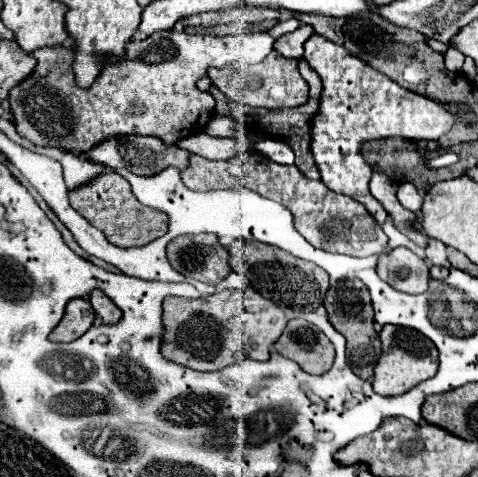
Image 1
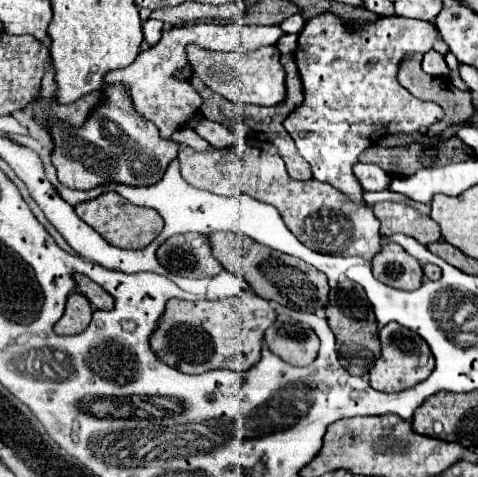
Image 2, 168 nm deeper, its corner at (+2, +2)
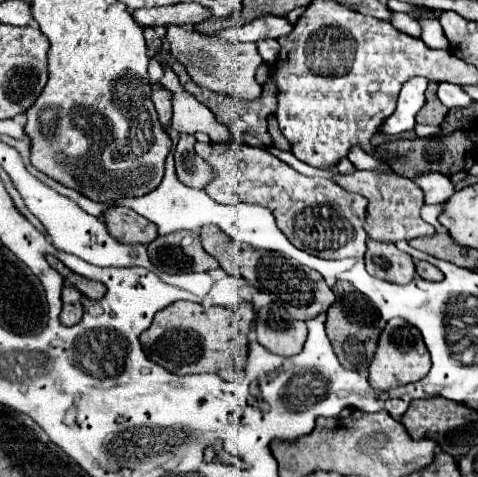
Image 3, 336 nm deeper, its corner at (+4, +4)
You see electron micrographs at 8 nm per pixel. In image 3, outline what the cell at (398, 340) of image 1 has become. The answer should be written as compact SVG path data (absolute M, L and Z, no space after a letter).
M403 318L389 320L381 332L377 352L369 366L369 384L377 390L391 390L391 388L421 380L429 372L429 368L431 368L429 350L425 346L419 330Z

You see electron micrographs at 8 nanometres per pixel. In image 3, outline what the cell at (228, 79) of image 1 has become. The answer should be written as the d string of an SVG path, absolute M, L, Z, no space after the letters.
M175 24L167 26L165 38L169 42L169 54L185 66L187 74L197 86L241 100L255 100L261 96L261 86L255 82L255 70L263 58L259 56L255 44L229 44Z

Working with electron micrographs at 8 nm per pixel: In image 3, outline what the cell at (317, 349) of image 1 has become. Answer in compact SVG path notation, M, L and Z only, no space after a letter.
M279 304L259 308L255 314L255 332L259 342L273 354L293 356L303 350L307 338L305 322L293 320Z

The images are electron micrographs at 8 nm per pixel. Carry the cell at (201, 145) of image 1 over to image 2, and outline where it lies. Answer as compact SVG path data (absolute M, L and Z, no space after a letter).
M183 128L183 130L177 130L173 136L171 136L173 142L177 144L185 144L185 146L191 146L193 150L197 152L203 152L203 150L211 150L211 144L207 140L203 140L193 128Z

